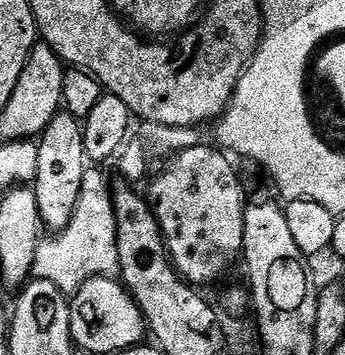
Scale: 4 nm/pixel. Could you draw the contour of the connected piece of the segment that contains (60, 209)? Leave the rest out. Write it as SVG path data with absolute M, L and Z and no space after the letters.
M70 113L54 115L43 134L38 136L37 177L33 184L37 209L41 209L44 228L58 233L69 225L83 192L83 178L89 169L89 160L83 144L83 123L80 116Z

